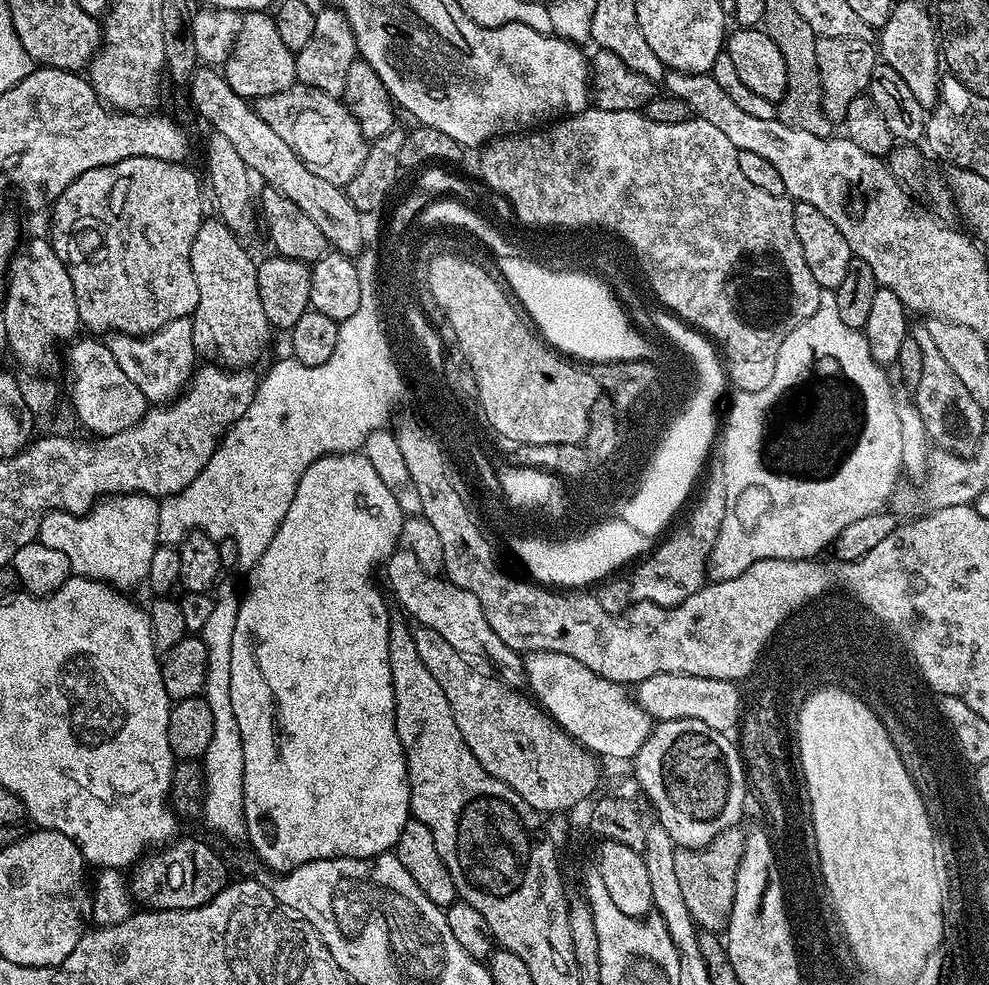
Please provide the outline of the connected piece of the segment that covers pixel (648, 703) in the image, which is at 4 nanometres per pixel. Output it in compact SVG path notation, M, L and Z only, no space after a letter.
M654 674L639 684L634 692L636 704L652 716L653 721L697 720L706 722L714 730L728 734L742 719L740 692L730 680L711 680L701 676L679 676L678 674Z

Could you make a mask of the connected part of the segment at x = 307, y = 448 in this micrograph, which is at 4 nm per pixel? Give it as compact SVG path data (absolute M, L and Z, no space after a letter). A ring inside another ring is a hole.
M376 308L372 312L374 316L370 318L374 318L374 322L368 324L358 326L355 314L339 321L338 342L334 345L334 354L330 354L330 362L308 367L296 359L287 358L278 361L265 376L259 377L250 410L246 410L246 414L242 414L242 418L235 420L225 432L210 462L206 462L194 482L173 496L160 500L158 530L165 545L179 545L187 533L197 530L208 533L217 542L233 536L241 562L245 566L256 564L258 558L266 554L266 546L270 546L270 538L274 538L302 474L312 463L320 456L337 452L360 452L366 438L383 428L380 420L387 416L400 381L396 380L392 360L388 360L384 336L381 336L380 328L376 328ZM364 364L376 364L372 376L364 376Z

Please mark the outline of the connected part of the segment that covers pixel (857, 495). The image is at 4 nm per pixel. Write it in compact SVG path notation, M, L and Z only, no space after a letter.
M832 290L821 291L818 310L802 326L798 326L790 334L786 334L786 342L782 342L782 350L778 350L778 362L774 362L774 378L770 378L767 386L740 390L735 393L732 405L728 408L728 421L723 421L722 435L718 444L724 461L718 464L718 471L726 482L726 518L722 518L722 530L718 534L718 542L714 542L714 550L708 559L708 576L713 581L738 578L754 562L762 562L770 558L779 560L811 560L819 557L824 547L835 545L838 534L850 526L850 522L858 522L858 518L866 518L866 514L881 511L893 499L897 491L896 479L902 476L900 462L900 432L896 429L897 401L892 400L892 392L888 389L888 376L881 365L874 362L870 350L864 343L861 329L846 326L842 318L838 318L838 302Z

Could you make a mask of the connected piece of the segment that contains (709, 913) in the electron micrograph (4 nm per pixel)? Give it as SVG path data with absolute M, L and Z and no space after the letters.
M737 826L722 830L706 846L701 848L677 847L673 854L671 875L676 875L674 887L682 890L682 895L694 922L702 930L717 934L727 931L730 914L733 912L734 886L738 874L738 864L744 853L745 829Z

